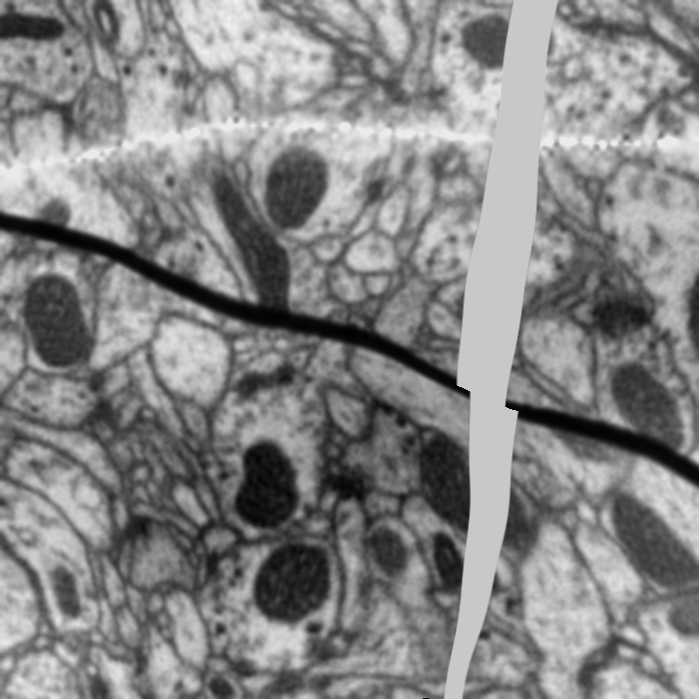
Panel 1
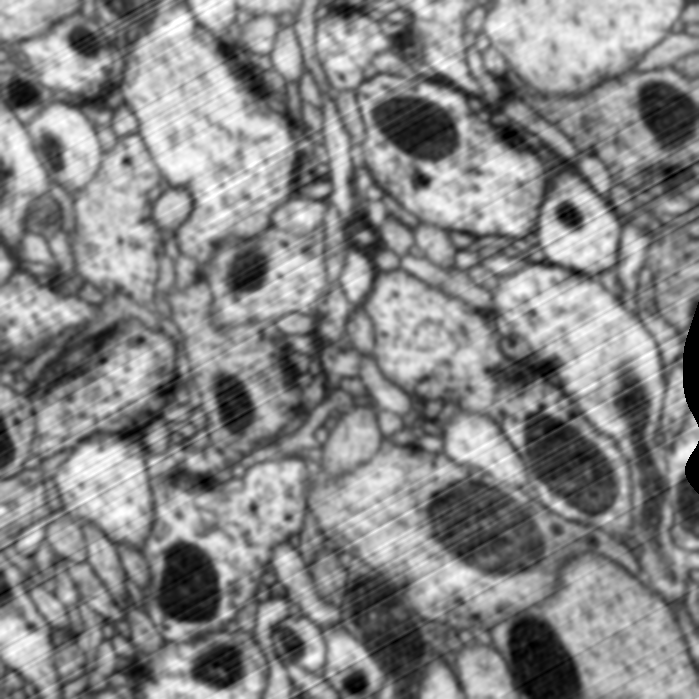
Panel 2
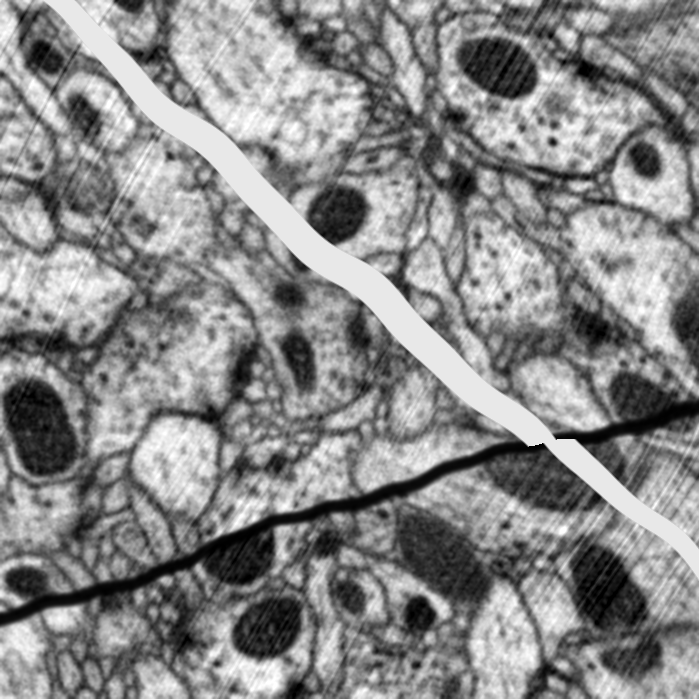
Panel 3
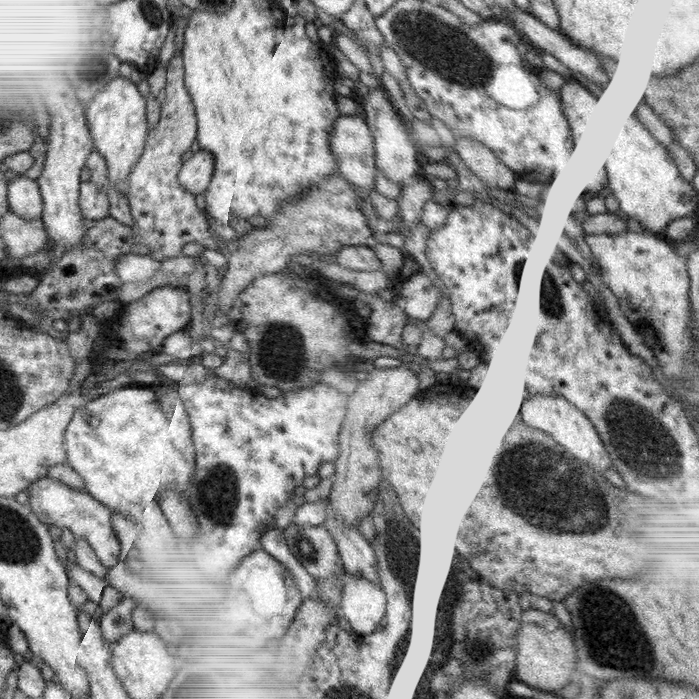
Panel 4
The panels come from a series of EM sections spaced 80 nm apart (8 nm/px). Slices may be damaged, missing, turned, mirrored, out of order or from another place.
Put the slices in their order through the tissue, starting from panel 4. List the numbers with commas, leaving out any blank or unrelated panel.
4, 2, 3, 1

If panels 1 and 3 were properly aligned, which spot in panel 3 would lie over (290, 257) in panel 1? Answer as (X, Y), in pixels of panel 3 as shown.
(314, 290)

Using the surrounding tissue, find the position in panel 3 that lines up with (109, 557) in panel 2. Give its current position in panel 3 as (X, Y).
(168, 552)

